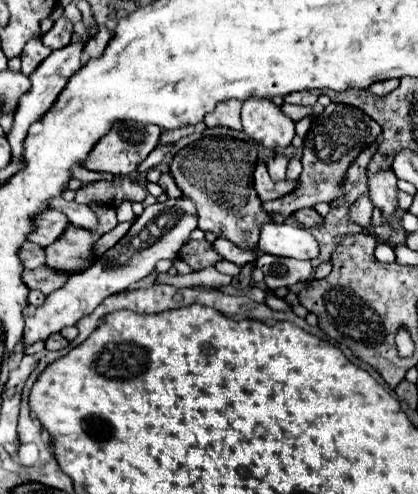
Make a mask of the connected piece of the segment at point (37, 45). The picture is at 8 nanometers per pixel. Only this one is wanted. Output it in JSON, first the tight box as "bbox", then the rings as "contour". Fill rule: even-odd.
{"bbox":[21,38,51,76],"contour":[[[35,38],[35,40],[29,40],[29,44],[23,48],[23,54],[21,54],[21,72],[25,76],[31,76],[31,72],[35,72],[35,68],[51,54],[51,50],[47,46],[41,44],[41,38]]]}

